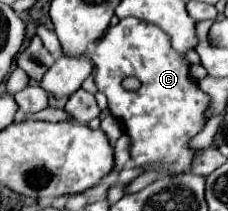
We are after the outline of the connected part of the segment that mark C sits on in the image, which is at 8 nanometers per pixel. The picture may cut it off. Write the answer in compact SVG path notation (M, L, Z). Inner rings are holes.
M125 18L117 26L111 26L107 34L97 42L91 60L95 64L95 86L103 92L109 100L111 114L123 124L125 134L129 136L129 154L135 162L135 168L143 172L157 172L159 178L163 176L177 176L191 170L191 162L199 150L189 148L189 140L203 130L207 124L207 112L211 98L199 90L197 82L191 76L191 62L173 50L169 36L149 22L137 18ZM125 78L137 78L141 82L139 90L125 90L121 82Z

